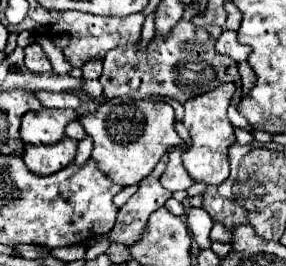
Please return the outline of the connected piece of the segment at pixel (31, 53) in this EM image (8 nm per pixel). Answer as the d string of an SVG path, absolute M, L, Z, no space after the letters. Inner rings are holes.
M30 44L24 48L24 64L30 72L46 72L52 70L52 64L48 60L48 56L44 54L44 50L40 48L40 44Z

